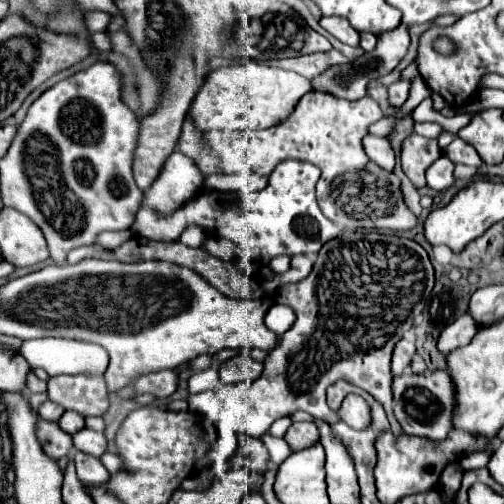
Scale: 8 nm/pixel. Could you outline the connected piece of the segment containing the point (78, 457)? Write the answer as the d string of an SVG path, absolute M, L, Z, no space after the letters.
M77 451L73 455L73 461L77 467L77 477L85 487L99 487L109 479L109 471L101 465L97 457L83 455L81 451Z

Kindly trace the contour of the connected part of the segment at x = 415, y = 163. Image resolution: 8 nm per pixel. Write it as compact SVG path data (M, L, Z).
M411 133L401 143L401 167L417 189L427 185L425 171L439 157L441 157L441 147L437 145L437 139L427 139L417 133Z

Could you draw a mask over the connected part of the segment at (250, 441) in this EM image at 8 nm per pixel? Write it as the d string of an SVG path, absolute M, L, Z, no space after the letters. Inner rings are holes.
M247 437L245 439L245 445L241 449L241 453L247 457L249 461L249 467L263 473L265 471L265 461L267 461L267 451L263 445L257 445L257 439L253 437Z

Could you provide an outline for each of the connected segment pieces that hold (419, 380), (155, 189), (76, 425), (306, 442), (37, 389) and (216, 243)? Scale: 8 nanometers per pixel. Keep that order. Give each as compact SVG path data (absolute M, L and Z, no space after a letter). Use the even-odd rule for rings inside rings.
M443 369L431 373L403 373L393 377L393 413L409 435L425 435L431 439L445 439L449 433L449 419L453 409L453 385L449 373Z
M175 151L163 163L157 179L143 191L141 207L159 215L169 215L177 207L193 199L203 185L203 175L195 163L183 153Z
M65 411L57 423L59 423L59 427L61 427L65 433L69 433L69 435L75 435L77 431L81 431L81 429L85 427L83 415L75 415L75 411Z
M293 423L285 433L285 441L289 443L291 451L301 451L305 447L311 447L313 443L317 443L317 439L319 431L313 423Z
M29 371L29 375L27 375L27 393L45 393L45 391L47 391L47 383L37 379L33 375L33 371Z
M209 237L203 241L201 245L203 251L209 251L209 255L215 255L217 259L223 259L223 261L233 261L235 259L235 251L237 251L237 245L229 239L221 239L221 237Z

